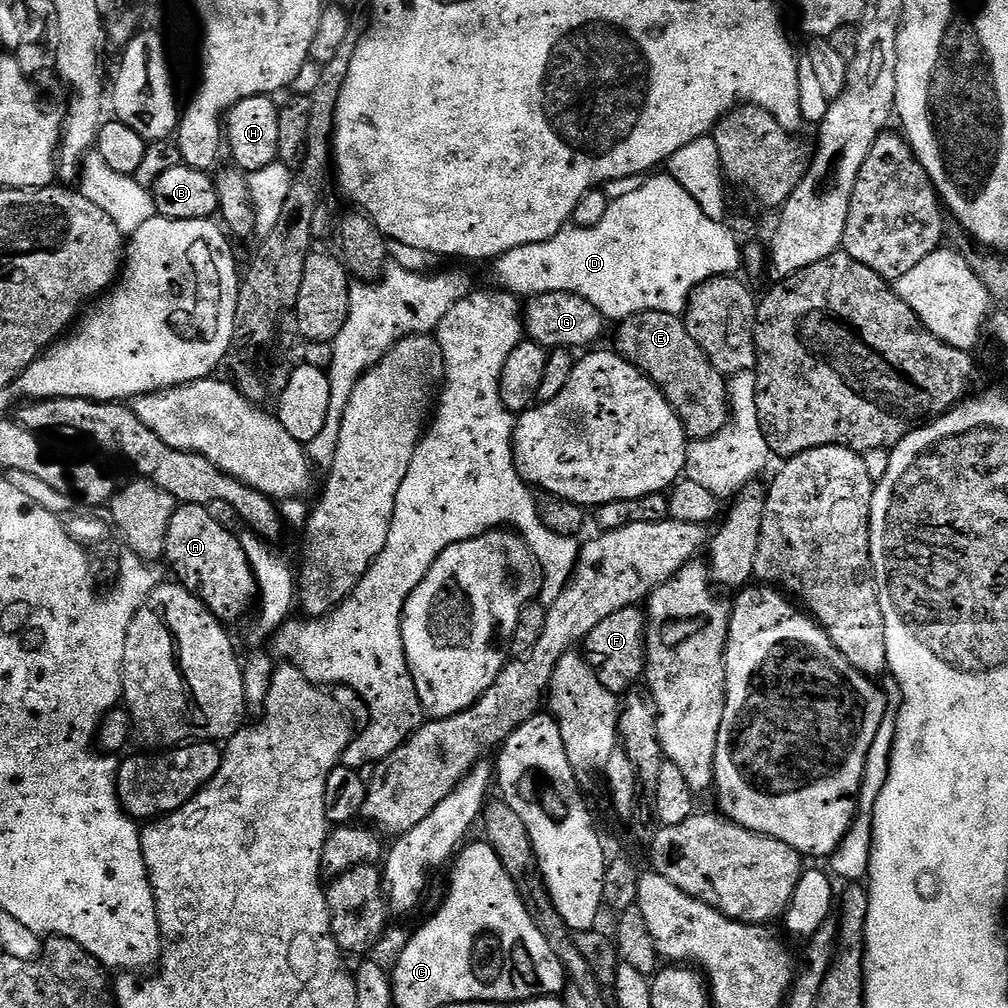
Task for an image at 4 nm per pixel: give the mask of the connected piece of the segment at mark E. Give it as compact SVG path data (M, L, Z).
M639 312L619 321L615 351L649 376L678 414L689 441L714 438L728 425L728 380L706 358L702 346L690 338L683 319L665 312Z

